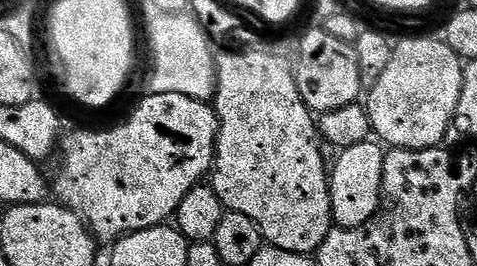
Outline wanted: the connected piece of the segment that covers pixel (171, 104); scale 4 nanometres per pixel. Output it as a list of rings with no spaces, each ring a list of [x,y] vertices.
[[[147,93],[148,96],[135,108],[130,114],[130,119],[123,126],[118,126],[115,130],[93,130],[86,128],[82,134],[67,133],[60,142],[60,154],[62,150],[62,159],[58,162],[58,171],[52,174],[52,194],[61,205],[67,206],[70,210],[76,211],[82,221],[90,227],[91,234],[99,243],[113,243],[119,238],[124,238],[128,234],[135,234],[138,230],[147,230],[153,226],[160,226],[169,223],[177,215],[180,208],[180,200],[192,192],[194,186],[203,181],[202,178],[211,173],[214,165],[214,147],[218,145],[218,117],[214,111],[213,105],[209,101],[193,98],[192,96],[180,96],[179,94],[156,94]]]

